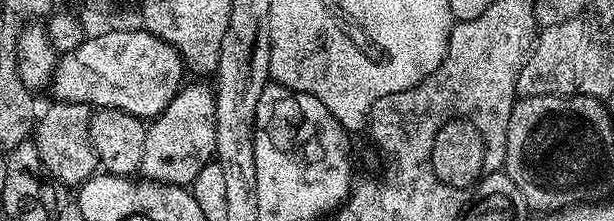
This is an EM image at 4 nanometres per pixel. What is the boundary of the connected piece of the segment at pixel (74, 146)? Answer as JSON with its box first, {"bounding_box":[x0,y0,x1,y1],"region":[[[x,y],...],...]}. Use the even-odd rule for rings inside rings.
{"bounding_box":[35,102,98,186],"region":[[[53,102],[49,109],[40,113],[35,129],[35,143],[39,150],[39,158],[43,162],[45,171],[57,181],[66,186],[80,186],[89,180],[98,171],[97,155],[91,146],[91,134],[89,133],[90,105],[67,104]]]}

